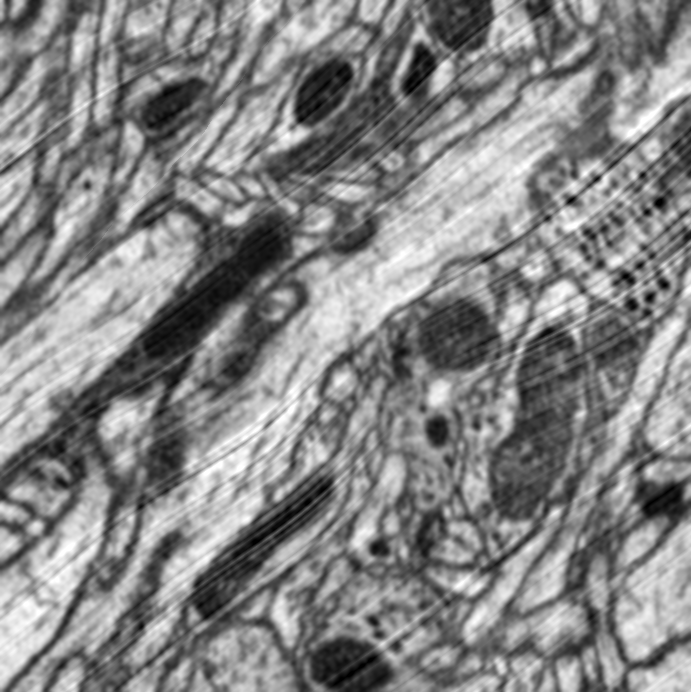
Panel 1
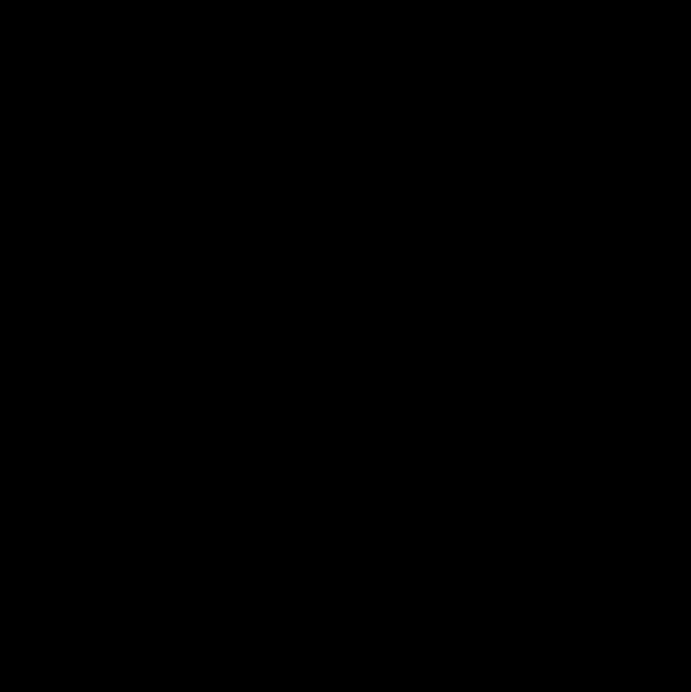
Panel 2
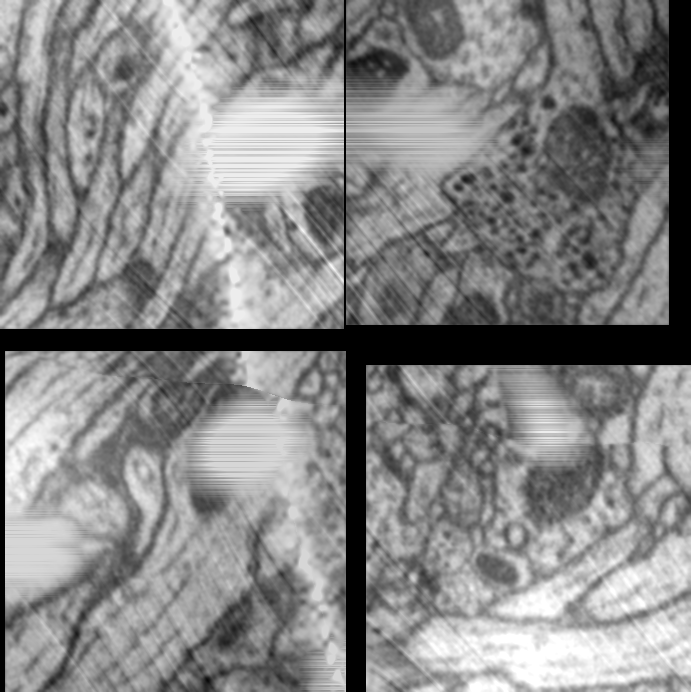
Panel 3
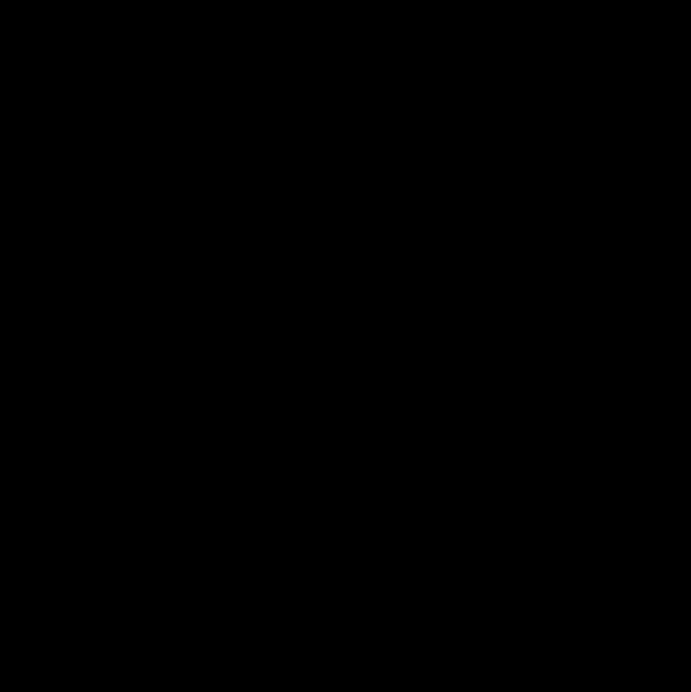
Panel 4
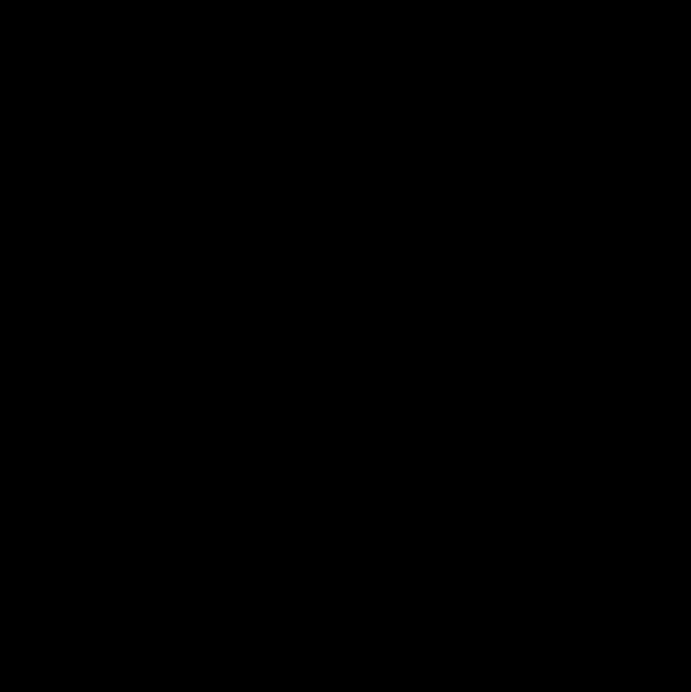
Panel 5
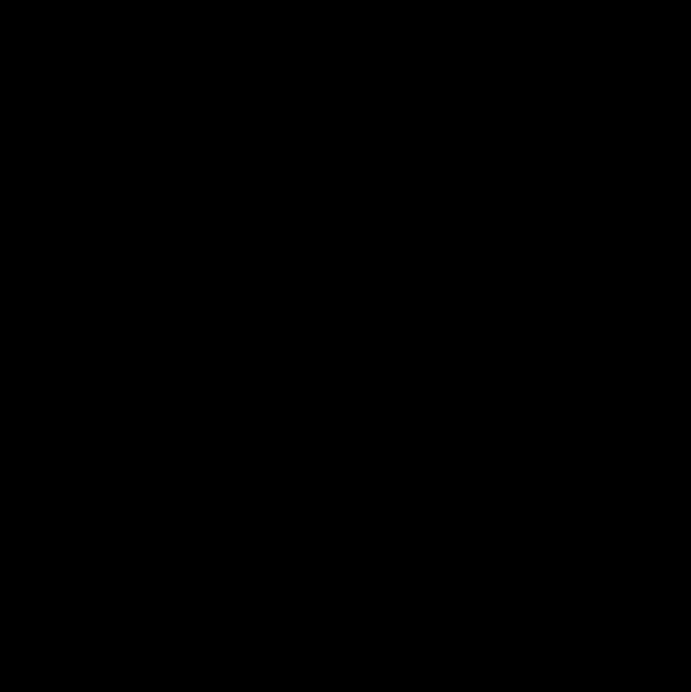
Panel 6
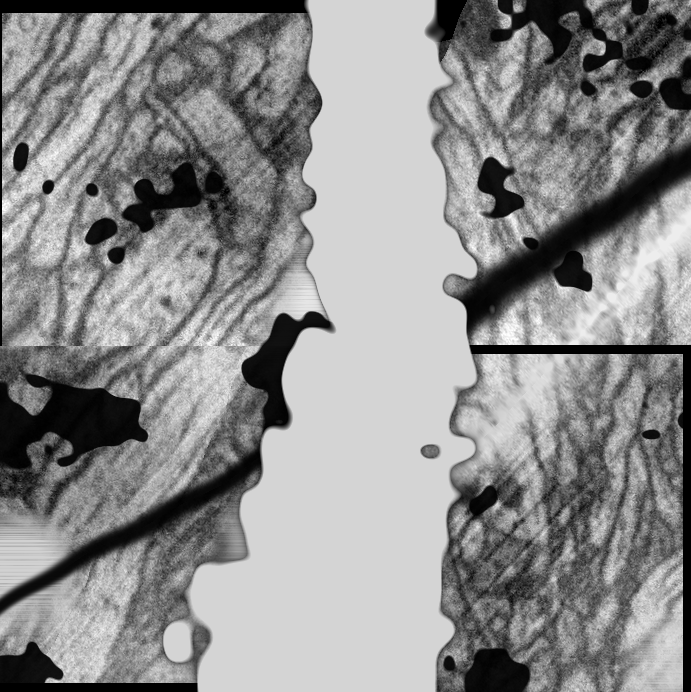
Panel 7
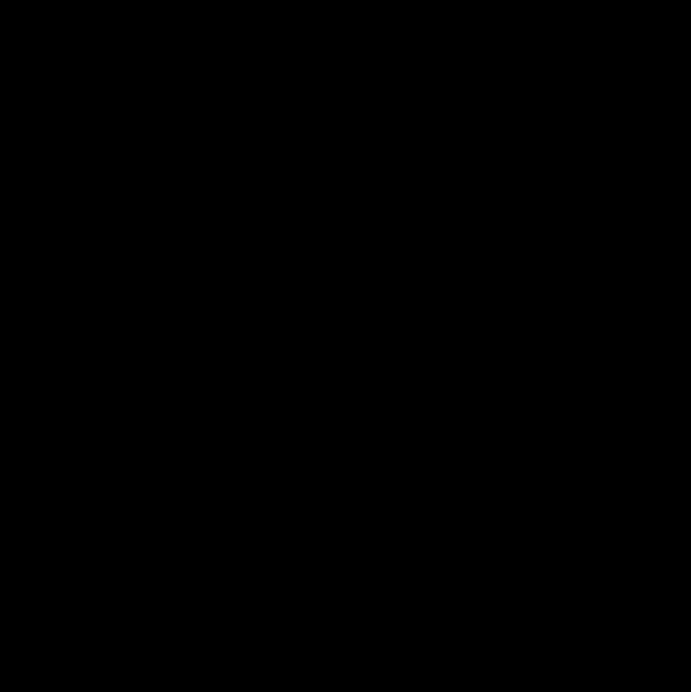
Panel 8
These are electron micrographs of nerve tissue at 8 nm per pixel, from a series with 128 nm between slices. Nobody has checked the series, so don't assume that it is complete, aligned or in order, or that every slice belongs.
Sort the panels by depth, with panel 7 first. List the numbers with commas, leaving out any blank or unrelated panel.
7, 1, 3

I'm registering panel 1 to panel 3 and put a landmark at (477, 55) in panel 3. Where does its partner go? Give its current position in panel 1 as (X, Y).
(500, 37)

